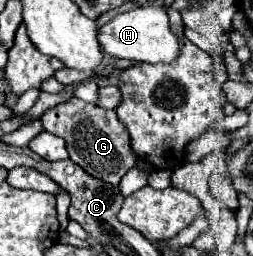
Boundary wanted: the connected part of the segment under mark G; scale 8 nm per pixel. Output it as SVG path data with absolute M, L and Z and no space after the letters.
M71 97L69 101L47 109L41 117L41 123L45 131L65 141L71 161L75 161L91 177L101 179L109 185L119 185L121 177L137 163L137 155L131 149L127 127L119 121L115 111L93 107L91 103Z

